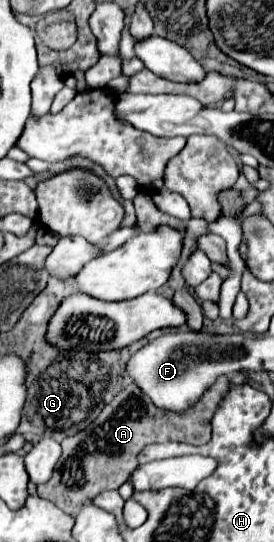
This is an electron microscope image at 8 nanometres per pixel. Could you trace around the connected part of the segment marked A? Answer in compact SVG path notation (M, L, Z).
M219 378L215 386L201 398L201 402L187 412L175 414L153 406L153 402L135 386L123 388L101 414L83 432L69 436L61 442L63 454L53 470L49 482L37 486L37 494L45 500L57 504L63 512L73 514L85 502L93 500L105 490L117 490L129 480L131 472L137 468L137 454L153 442L187 442L187 444L207 444L211 438L211 418L219 408L219 400L225 398L229 390L229 378Z

